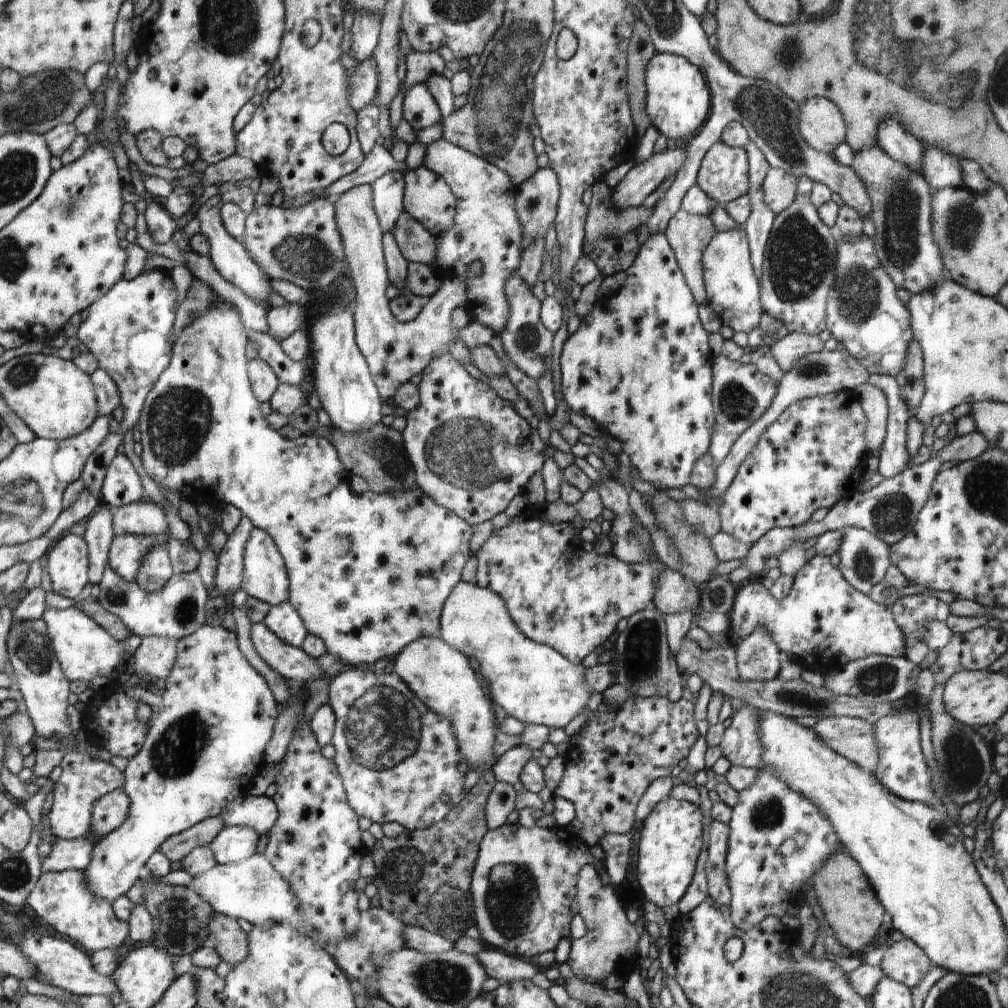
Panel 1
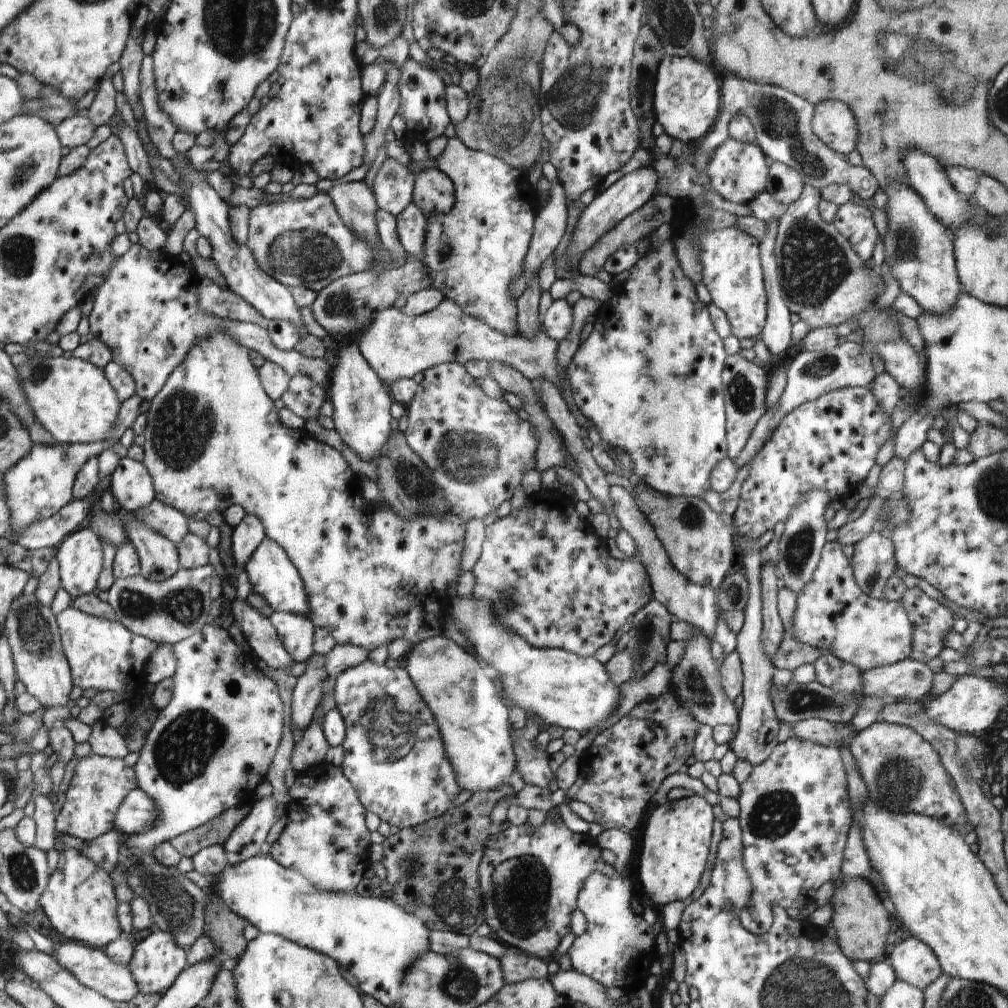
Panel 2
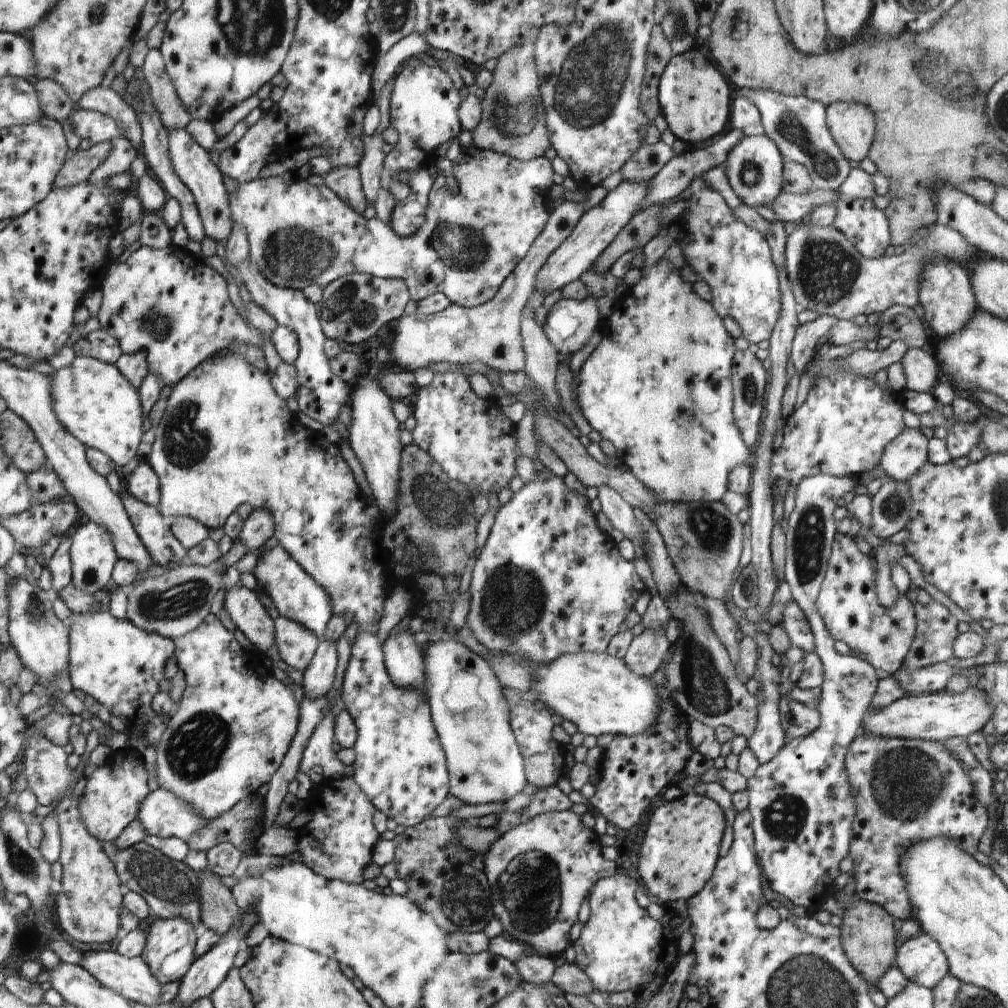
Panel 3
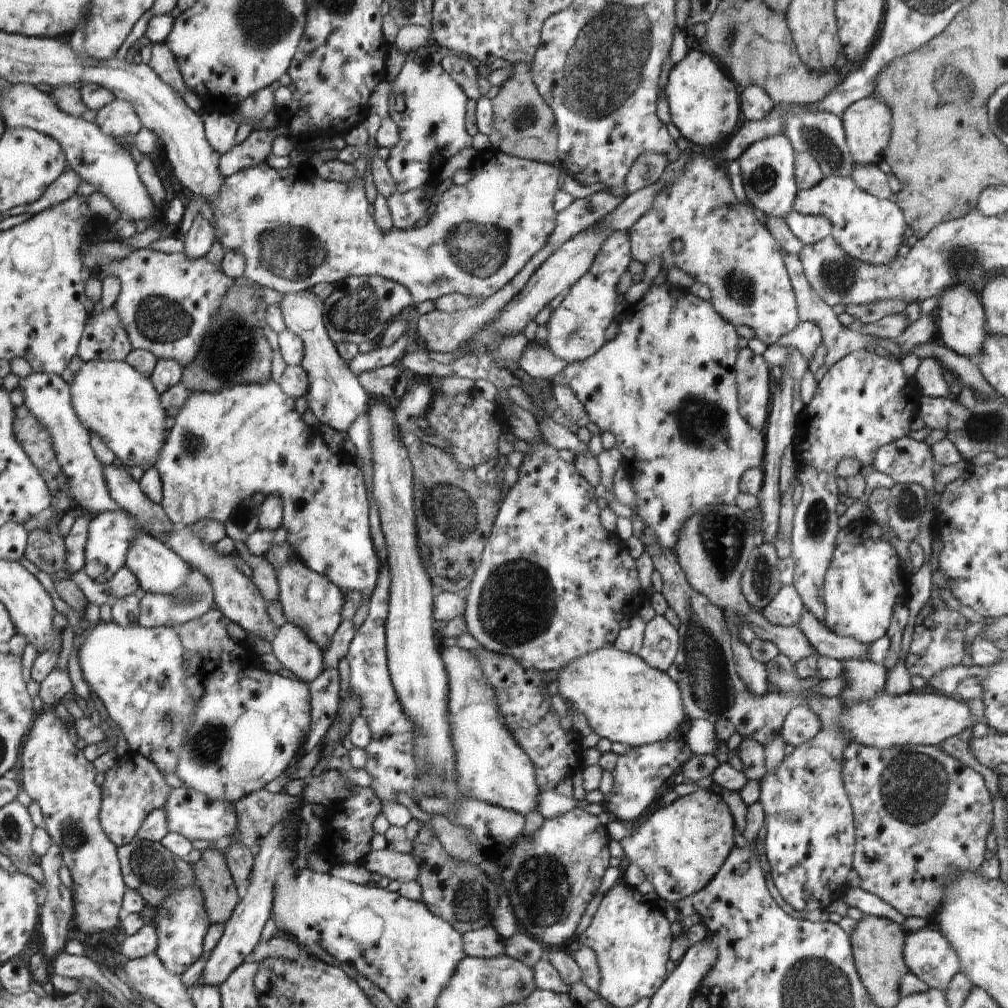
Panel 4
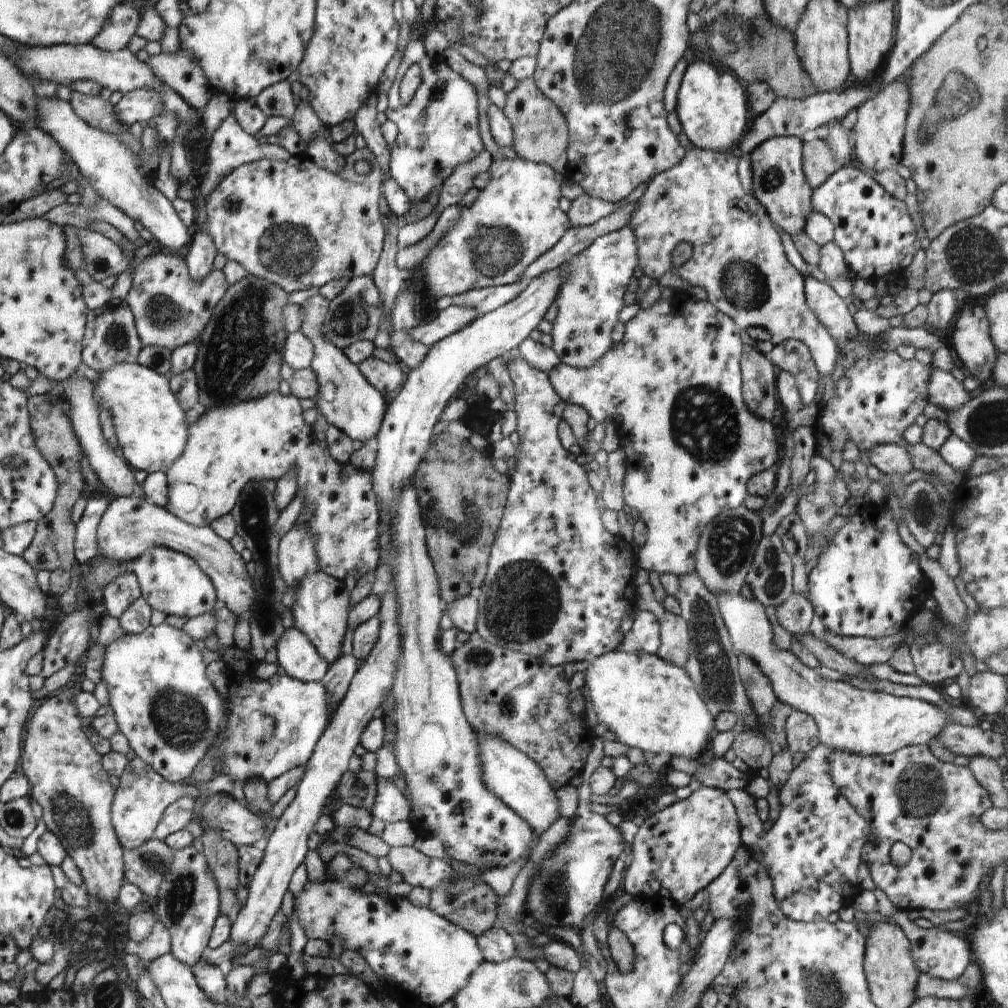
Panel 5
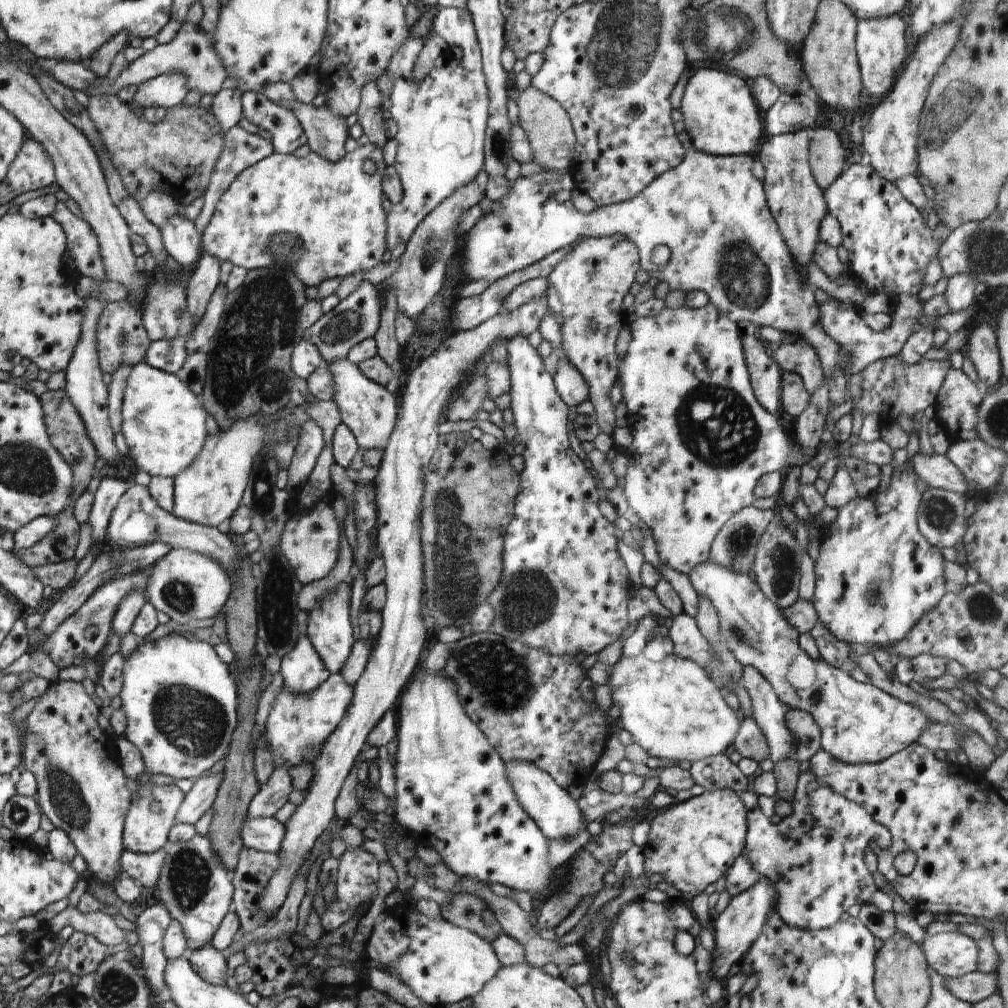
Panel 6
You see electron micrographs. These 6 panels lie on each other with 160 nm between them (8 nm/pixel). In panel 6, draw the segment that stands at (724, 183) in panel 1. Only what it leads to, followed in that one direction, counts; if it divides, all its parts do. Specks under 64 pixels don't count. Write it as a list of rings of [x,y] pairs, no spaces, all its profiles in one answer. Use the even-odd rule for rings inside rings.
[[[806,129],[768,137],[755,158],[764,166],[766,202],[784,244],[797,264],[812,264],[814,248],[820,242],[820,222],[828,214],[828,204],[824,198],[824,190],[818,186],[810,169]]]

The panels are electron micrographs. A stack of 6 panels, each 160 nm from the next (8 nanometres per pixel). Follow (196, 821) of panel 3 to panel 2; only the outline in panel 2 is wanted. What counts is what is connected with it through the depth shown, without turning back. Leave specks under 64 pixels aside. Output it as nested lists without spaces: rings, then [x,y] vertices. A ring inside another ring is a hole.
[[[134,789],[114,814],[114,827],[122,830],[122,834],[134,835],[152,828],[158,820],[158,814],[160,810],[154,804],[154,798],[150,798],[144,790]]]

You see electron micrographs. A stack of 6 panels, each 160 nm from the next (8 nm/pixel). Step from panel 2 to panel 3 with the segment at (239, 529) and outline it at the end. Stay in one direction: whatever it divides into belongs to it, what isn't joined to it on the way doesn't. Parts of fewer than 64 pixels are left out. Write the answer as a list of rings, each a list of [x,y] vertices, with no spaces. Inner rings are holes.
[[[254,508],[241,524],[238,540],[247,551],[260,550],[275,533],[275,520],[268,509]]]

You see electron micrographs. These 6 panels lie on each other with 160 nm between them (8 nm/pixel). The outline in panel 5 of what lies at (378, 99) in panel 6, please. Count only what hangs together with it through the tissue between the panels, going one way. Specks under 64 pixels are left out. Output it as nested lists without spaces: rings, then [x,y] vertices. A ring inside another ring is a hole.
[[[371,95],[366,99],[354,119],[354,124],[355,129],[366,141],[367,147],[373,151],[374,156],[377,158],[383,181],[389,177],[389,156],[391,152],[376,120],[377,97],[376,95]]]

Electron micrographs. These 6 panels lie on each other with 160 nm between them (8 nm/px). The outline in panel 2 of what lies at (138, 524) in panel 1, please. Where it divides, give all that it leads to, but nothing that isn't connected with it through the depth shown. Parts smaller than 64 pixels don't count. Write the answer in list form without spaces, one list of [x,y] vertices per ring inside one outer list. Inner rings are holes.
[[[157,499],[150,506],[142,508],[134,513],[134,516],[150,526],[152,530],[160,532],[174,544],[178,544],[186,534],[190,533],[186,516],[166,504],[162,504]]]

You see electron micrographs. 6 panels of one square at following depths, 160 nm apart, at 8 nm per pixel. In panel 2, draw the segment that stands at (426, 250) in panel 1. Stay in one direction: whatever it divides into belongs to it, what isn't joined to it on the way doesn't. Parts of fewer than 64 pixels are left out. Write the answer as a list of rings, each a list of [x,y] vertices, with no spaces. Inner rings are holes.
[[[410,202],[410,205],[406,206],[406,209],[395,218],[398,239],[407,256],[410,254],[418,256],[424,249],[426,239],[427,217],[424,212],[414,202]]]

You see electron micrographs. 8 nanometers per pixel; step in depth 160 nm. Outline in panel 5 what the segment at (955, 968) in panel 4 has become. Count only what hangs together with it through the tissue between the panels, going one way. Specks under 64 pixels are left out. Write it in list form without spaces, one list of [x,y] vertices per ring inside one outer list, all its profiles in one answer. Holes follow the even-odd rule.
[[[896,908],[894,922],[904,931],[904,934],[912,944],[912,958],[918,966],[920,973],[932,976],[932,978],[940,978],[942,980],[956,980],[964,974],[964,970],[968,968],[970,961],[973,960],[971,944],[968,940],[954,936],[950,931],[942,931],[938,927],[930,929],[920,928],[908,918],[908,911]]]

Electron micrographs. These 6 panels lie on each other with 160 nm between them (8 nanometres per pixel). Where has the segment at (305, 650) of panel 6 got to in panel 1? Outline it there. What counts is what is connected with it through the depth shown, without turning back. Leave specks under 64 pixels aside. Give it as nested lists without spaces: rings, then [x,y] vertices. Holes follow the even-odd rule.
[[[288,601],[271,606],[263,623],[282,641],[300,648],[309,634],[305,621]]]

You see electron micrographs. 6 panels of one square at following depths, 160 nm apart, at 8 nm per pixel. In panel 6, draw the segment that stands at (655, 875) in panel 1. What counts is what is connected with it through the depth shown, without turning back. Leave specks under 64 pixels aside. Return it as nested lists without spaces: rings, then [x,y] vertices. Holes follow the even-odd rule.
[[[731,789],[705,791],[660,812],[652,820],[648,840],[642,847],[644,874],[634,882],[635,894],[642,898],[648,891],[650,874],[660,874],[669,886],[680,891],[681,899],[691,902],[709,884],[724,877],[735,859],[742,855],[748,832],[747,820],[748,810],[742,798]]]

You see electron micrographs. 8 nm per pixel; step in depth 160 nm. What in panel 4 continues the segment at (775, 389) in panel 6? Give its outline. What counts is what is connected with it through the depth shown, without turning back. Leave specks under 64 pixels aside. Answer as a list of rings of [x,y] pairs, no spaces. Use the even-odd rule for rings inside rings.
[[[748,347],[740,348],[735,362],[739,413],[761,432],[767,425],[773,391],[769,367],[762,355],[752,353]]]

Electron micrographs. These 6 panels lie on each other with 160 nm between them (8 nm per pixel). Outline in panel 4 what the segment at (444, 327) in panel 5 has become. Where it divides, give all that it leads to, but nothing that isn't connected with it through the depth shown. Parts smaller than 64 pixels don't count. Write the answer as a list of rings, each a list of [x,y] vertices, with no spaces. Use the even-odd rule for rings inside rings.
[[[402,335],[391,347],[371,350],[368,353],[358,353],[356,357],[346,362],[349,371],[354,376],[359,377],[362,373],[367,373],[377,368],[400,362],[400,358],[406,352],[408,343],[417,343],[416,336],[408,337]]]

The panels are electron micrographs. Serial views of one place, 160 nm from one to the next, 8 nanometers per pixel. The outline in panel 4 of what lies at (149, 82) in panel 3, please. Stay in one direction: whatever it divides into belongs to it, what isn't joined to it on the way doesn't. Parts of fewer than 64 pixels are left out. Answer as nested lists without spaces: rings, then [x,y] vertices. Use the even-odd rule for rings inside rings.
[[[166,44],[154,46],[153,55],[147,64],[176,94],[183,98],[185,84],[178,70],[178,63]]]

